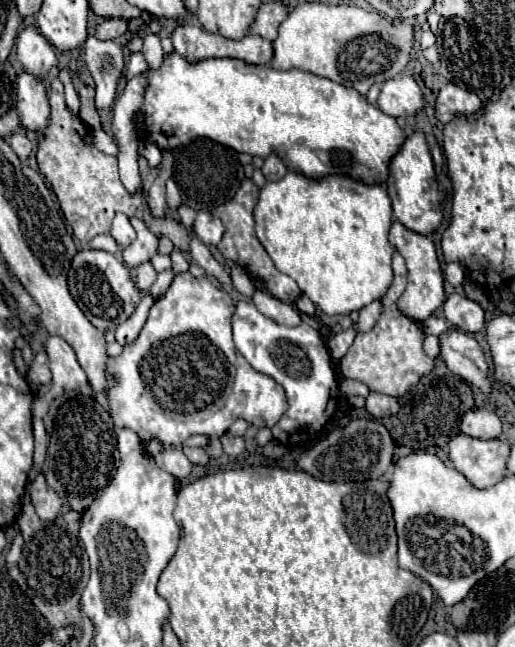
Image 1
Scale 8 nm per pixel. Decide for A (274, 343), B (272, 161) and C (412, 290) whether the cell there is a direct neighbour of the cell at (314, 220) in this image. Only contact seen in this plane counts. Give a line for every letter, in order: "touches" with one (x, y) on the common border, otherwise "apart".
A: apart
B: touches (278, 180)
C: touches (387, 237)

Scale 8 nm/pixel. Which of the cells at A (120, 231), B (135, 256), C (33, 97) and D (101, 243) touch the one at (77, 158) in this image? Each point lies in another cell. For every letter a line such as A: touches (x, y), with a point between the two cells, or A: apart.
A: touches (113, 218)
B: touches (146, 226)
C: touches (49, 115)
D: touches (95, 236)

